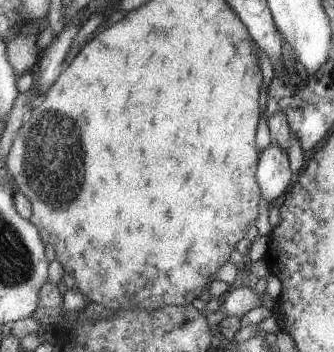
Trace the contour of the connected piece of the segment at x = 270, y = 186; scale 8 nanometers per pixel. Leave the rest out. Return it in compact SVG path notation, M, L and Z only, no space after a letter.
M271 145L263 152L257 176L259 185L262 187L262 197L269 204L279 203L284 199L295 183L287 152L276 145Z

